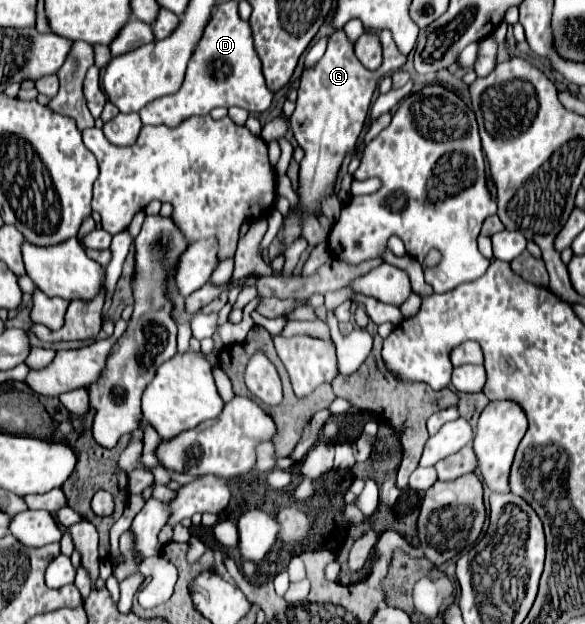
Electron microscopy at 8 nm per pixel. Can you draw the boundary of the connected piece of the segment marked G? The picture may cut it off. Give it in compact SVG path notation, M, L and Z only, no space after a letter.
M340 29L332 33L328 39L328 49L324 57L312 65L306 67L300 77L298 87L298 101L296 109L290 117L290 131L294 133L294 139L298 137L298 145L304 149L304 159L300 161L300 175L298 175L298 205L294 211L290 211L282 223L282 229L276 235L276 241L282 249L288 249L294 241L302 237L302 223L304 217L320 217L322 215L322 199L336 195L336 179L338 171L342 167L344 157L356 149L358 137L364 129L368 109L372 105L372 97L378 89L378 83L384 75L398 71L406 57L398 51L392 33L388 29L378 32L378 37L383 48L383 63L378 71L368 71L354 55L352 41L348 35Z

